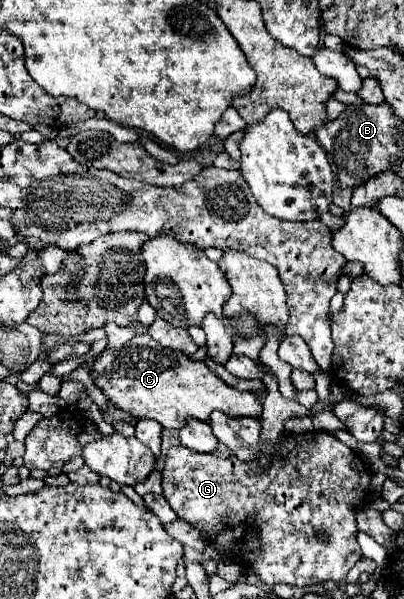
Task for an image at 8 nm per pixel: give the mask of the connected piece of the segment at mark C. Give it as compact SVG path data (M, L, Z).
M142 340L142 344L152 344L152 352L140 354L144 346L134 348L122 346L114 352L104 352L92 366L90 376L94 384L108 396L108 400L120 410L134 414L138 418L152 418L164 428L180 430L188 418L198 418L208 422L214 410L226 416L250 416L258 418L262 414L262 402L256 400L252 392L240 392L218 378L204 362L192 362L186 354L160 346L156 340Z

